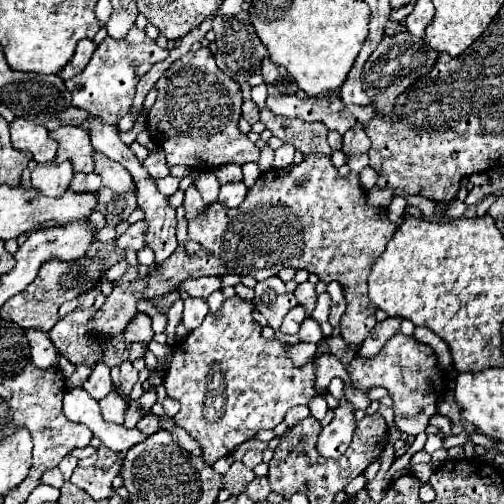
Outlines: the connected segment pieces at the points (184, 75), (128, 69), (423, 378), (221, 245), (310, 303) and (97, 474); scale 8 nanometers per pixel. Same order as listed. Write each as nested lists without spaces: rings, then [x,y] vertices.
[[[198,48],[186,52],[180,60],[176,60],[162,78],[154,84],[158,90],[156,102],[148,114],[148,132],[152,140],[166,152],[168,166],[186,166],[190,170],[210,170],[222,164],[246,164],[256,162],[260,150],[238,130],[240,106],[242,106],[242,92],[240,84],[234,82],[230,76],[220,72],[214,64],[214,58],[208,48]]]
[[[136,26],[122,40],[104,38],[94,50],[88,66],[74,78],[66,80],[66,88],[72,94],[72,102],[78,108],[84,108],[88,114],[100,116],[106,124],[118,124],[118,120],[130,110],[138,80],[160,60],[168,56],[168,50],[160,48],[154,40],[146,36],[144,30]]]
[[[396,332],[384,344],[378,356],[374,358],[356,356],[348,366],[348,374],[352,378],[352,384],[358,390],[368,390],[372,386],[384,386],[390,398],[394,400],[396,426],[410,436],[424,432],[430,416],[436,414],[438,398],[446,390],[446,380],[436,380],[436,374],[440,374],[440,370],[438,370],[438,362],[436,362],[432,348],[418,342],[412,336],[404,336],[402,332]]]
[[[310,154],[290,168],[272,168],[264,172],[238,208],[226,208],[218,202],[208,206],[204,214],[188,224],[188,240],[198,242],[200,250],[188,254],[184,244],[180,244],[168,260],[150,268],[148,284],[142,280],[130,284],[116,282],[112,294],[90,318],[86,328],[92,342],[108,340],[122,332],[134,316],[138,298],[174,292],[186,278],[250,274],[256,280],[266,280],[282,268],[306,268],[318,274],[322,282],[336,280],[344,286],[346,312],[340,320],[340,336],[356,350],[376,326],[376,308],[366,296],[366,280],[394,232],[396,224],[390,222],[388,212],[366,204],[358,174],[340,176],[328,156]]]
[[[302,282],[296,286],[294,290],[294,296],[298,300],[298,306],[306,308],[306,316],[312,314],[314,306],[316,306],[316,290],[314,290],[314,284],[312,282]]]
[[[119,453],[119,458],[114,466],[106,468],[106,470],[100,470],[96,466],[76,468],[72,478],[70,478],[70,482],[76,484],[78,488],[86,490],[94,500],[110,498],[114,494],[112,492],[112,480],[118,476],[118,470],[120,470],[124,458],[123,455],[123,453]]]

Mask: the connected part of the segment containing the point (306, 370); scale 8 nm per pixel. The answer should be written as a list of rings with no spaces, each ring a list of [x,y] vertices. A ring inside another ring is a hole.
[[[238,296],[228,298],[228,300],[222,304],[222,308],[218,310],[218,314],[208,314],[208,316],[204,318],[204,322],[202,322],[196,330],[192,330],[182,342],[178,342],[178,344],[172,348],[174,354],[172,354],[172,358],[170,358],[168,366],[166,366],[166,372],[164,372],[164,386],[166,386],[168,396],[180,402],[180,412],[174,416],[174,422],[176,422],[180,428],[186,428],[186,430],[202,444],[202,448],[204,448],[204,460],[206,460],[208,464],[214,464],[218,458],[222,458],[222,456],[226,456],[226,454],[232,454],[236,446],[240,446],[242,442],[254,438],[258,430],[262,430],[262,428],[272,430],[276,424],[280,424],[280,422],[284,420],[284,414],[286,414],[292,406],[308,404],[308,400],[310,400],[312,396],[316,396],[316,390],[314,390],[314,360],[310,360],[310,362],[308,362],[306,366],[302,366],[302,368],[294,368],[294,366],[292,366],[292,360],[290,360],[290,356],[288,356],[288,352],[284,350],[284,344],[282,344],[282,342],[270,342],[270,340],[266,340],[266,338],[262,336],[262,326],[252,318],[252,308],[254,308],[254,306],[252,306],[250,302],[246,302],[246,300],[238,298]]]

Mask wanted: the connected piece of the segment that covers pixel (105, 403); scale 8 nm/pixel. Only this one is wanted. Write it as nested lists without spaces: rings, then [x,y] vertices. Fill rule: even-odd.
[[[110,392],[108,396],[104,396],[100,400],[100,408],[102,408],[102,418],[106,422],[116,422],[116,424],[122,424],[124,422],[124,412],[128,408],[126,400],[122,400],[118,394]]]

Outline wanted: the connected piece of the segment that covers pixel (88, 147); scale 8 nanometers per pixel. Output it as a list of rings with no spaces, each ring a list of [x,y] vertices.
[[[62,126],[50,134],[58,140],[58,162],[70,160],[74,172],[94,172],[94,148],[90,136],[80,126]]]

